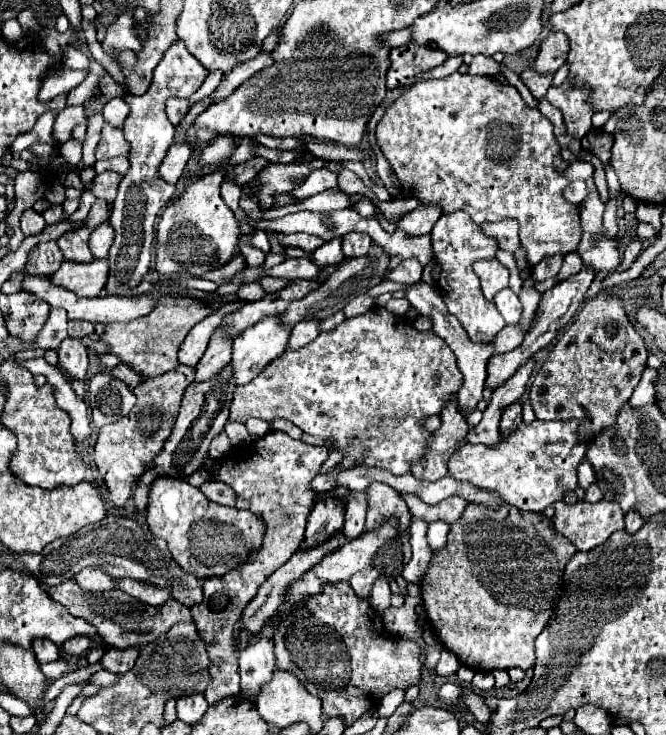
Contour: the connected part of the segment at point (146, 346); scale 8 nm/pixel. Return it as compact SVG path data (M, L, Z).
M157 288L147 292L147 296L151 300L155 300L155 308L147 316L141 316L131 322L105 324L105 332L99 338L101 342L105 342L109 346L109 354L117 356L121 364L133 368L141 376L141 382L147 382L151 378L157 378L157 376L177 368L179 366L177 350L179 350L181 342L185 340L185 336L189 334L189 330L197 322L201 322L203 318L207 318L215 312L213 304L207 304L203 300L189 298L189 296L183 296L183 298L171 296Z

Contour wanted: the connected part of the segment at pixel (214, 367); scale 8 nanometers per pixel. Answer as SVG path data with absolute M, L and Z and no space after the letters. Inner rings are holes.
M213 334L209 348L205 350L203 358L195 366L195 380L193 382L207 382L217 376L231 358L231 342L229 338L221 338L221 334Z

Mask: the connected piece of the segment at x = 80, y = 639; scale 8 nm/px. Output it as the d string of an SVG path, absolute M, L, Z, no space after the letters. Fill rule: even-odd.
M73 636L73 638L69 638L69 642L63 644L63 650L71 658L79 658L81 654L85 654L89 650L91 644L93 644L93 640L89 636Z

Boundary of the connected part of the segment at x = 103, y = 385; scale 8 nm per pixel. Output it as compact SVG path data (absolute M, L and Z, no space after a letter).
M107 372L97 374L89 382L89 406L91 418L97 428L115 422L129 414L135 404L135 396L127 384L111 378Z

